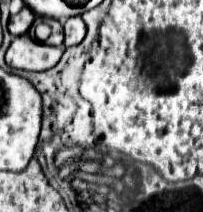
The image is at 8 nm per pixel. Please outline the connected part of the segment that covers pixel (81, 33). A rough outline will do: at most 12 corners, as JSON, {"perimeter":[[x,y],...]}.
{"perimeter":[[79,16],[65,22],[63,46],[77,46],[85,38],[85,24]]}

